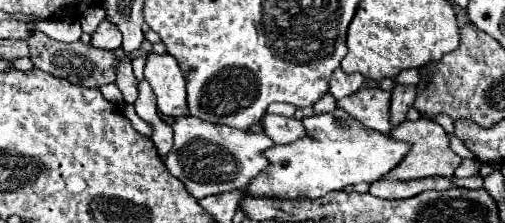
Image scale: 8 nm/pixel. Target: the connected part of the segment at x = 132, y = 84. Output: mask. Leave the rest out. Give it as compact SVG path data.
M117 49L115 51L115 55L121 59L121 67L119 67L119 71L117 71L117 85L119 85L119 89L121 89L121 93L123 93L123 97L125 97L125 103L129 103L129 105L133 105L135 101L137 101L137 95L139 95L139 89L137 89L137 79L135 79L135 75L133 75L133 69L131 69L131 59L121 51L121 49Z

